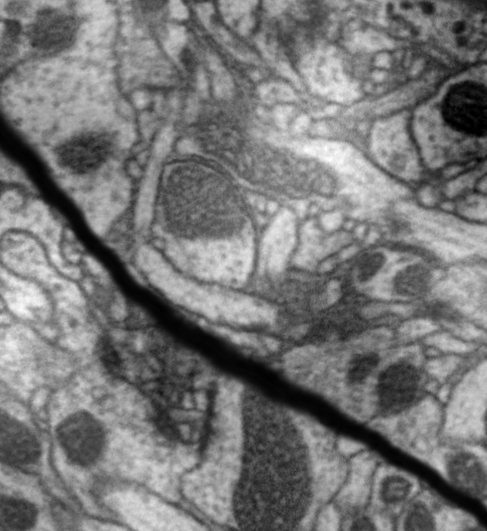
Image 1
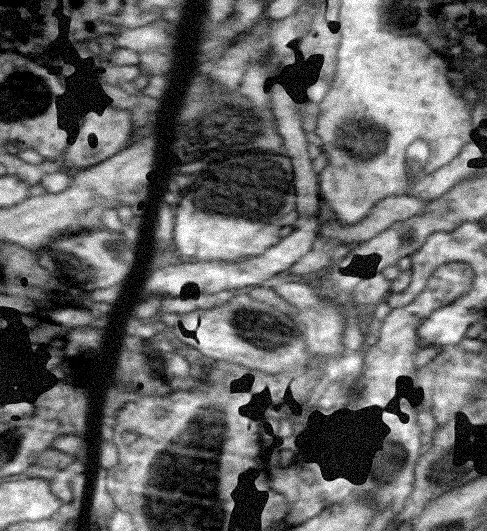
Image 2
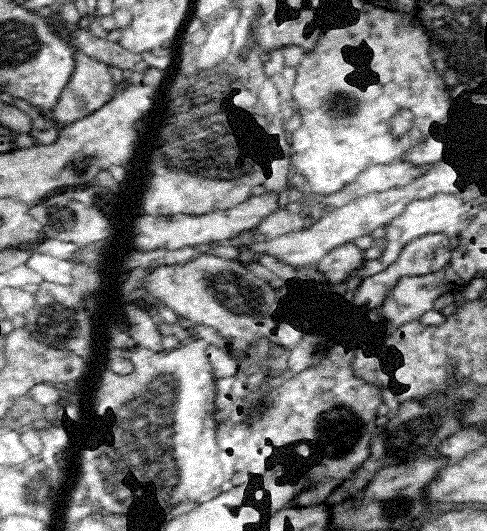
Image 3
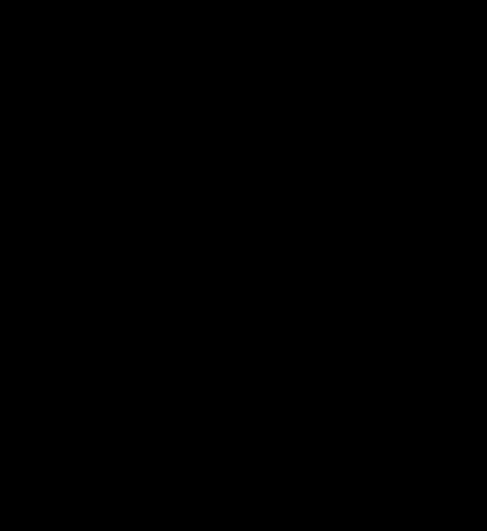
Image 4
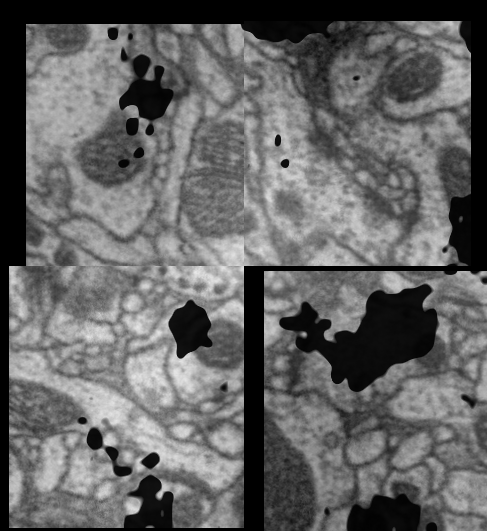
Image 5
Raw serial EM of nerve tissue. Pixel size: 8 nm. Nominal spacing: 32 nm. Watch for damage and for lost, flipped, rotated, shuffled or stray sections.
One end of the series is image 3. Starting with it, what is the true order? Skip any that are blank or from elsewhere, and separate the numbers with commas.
3, 1, 2, 5

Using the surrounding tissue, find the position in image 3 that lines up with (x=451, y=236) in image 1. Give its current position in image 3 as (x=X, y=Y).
(x=22, y=171)

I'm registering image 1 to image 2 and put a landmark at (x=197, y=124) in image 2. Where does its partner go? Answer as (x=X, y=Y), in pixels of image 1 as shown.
(x=243, y=137)

